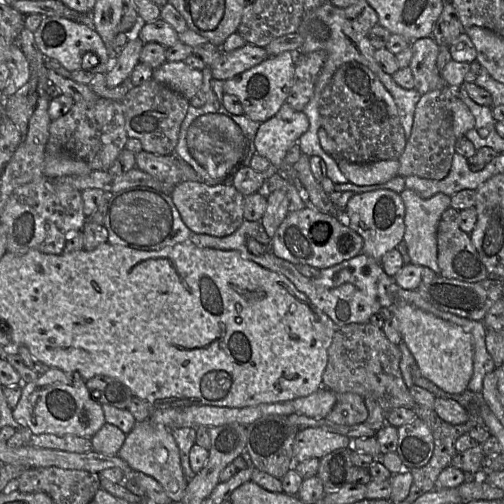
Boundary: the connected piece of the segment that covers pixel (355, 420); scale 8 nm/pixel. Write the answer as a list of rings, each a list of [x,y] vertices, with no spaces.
[[[336,393],[336,403],[326,420],[340,425],[357,425],[366,422],[368,410],[364,398],[355,393]]]

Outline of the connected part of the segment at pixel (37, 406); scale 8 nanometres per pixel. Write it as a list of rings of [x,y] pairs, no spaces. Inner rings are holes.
[[[48,368],[36,380],[22,383],[20,400],[12,409],[14,419],[28,427],[32,435],[76,435],[91,439],[106,420],[101,404],[91,397],[86,381],[78,373],[71,375],[58,368]]]

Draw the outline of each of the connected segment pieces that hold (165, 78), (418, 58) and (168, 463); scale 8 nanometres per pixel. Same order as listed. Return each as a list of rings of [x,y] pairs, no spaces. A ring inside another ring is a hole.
[[[166,61],[153,71],[152,78],[191,100],[203,86],[202,71],[188,66],[185,61]]]
[[[430,37],[411,42],[412,59],[410,68],[415,82],[415,89],[421,94],[448,86],[437,68],[436,61],[439,45]]]
[[[147,419],[137,422],[126,435],[125,441],[117,454],[135,471],[142,472],[157,480],[172,501],[181,501],[185,494],[188,480],[185,478],[179,447],[169,428]]]

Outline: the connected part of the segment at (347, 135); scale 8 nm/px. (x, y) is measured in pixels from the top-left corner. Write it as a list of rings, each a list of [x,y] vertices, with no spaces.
[[[351,61],[340,66],[319,100],[321,127],[334,141],[338,157],[351,163],[399,160],[406,145],[398,108],[380,79],[365,65]]]

